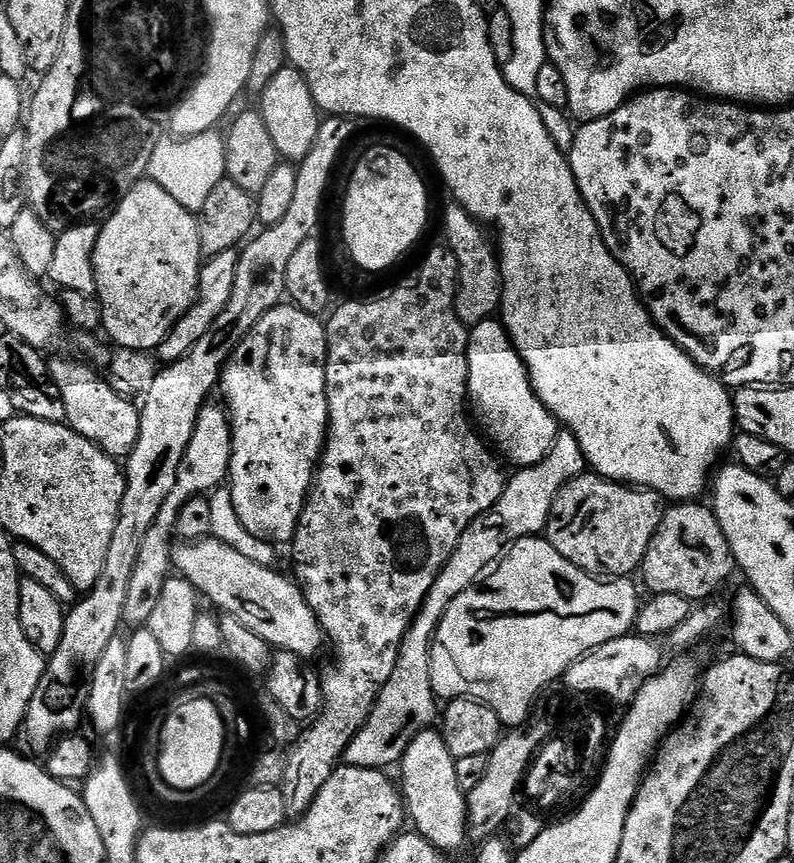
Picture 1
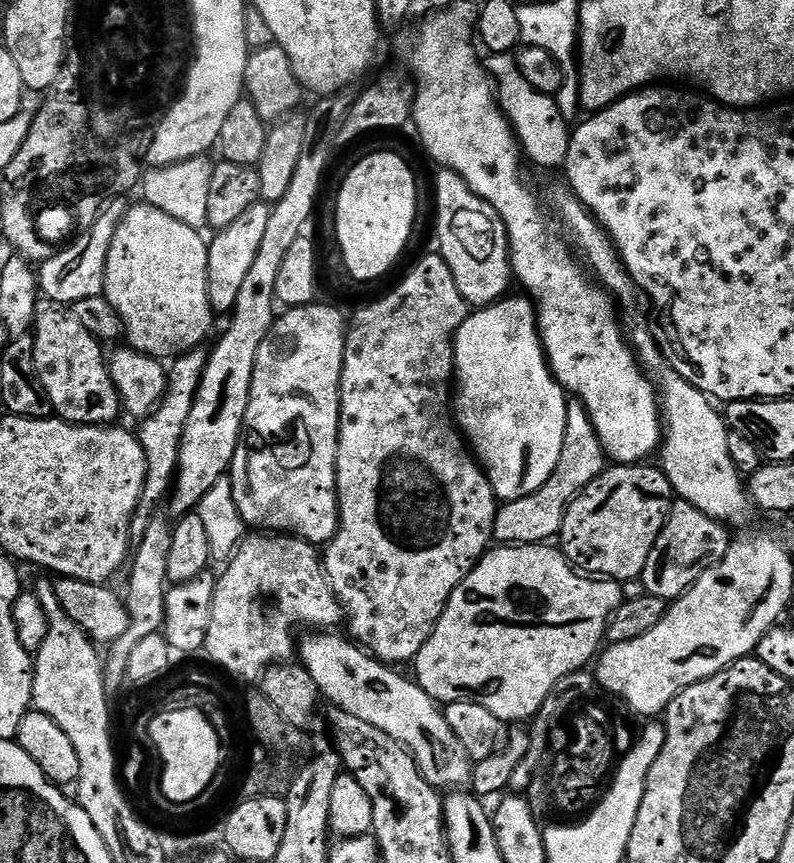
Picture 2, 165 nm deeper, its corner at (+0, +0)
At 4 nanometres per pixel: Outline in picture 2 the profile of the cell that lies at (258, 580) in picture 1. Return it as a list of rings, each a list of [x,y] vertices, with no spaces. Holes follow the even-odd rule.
[[[308,634],[298,644],[299,663],[314,678],[320,688],[320,695],[329,705],[346,710],[346,714],[354,714],[362,718],[362,722],[370,722],[370,726],[378,726],[390,738],[397,740],[401,746],[416,759],[421,774],[432,783],[437,790],[460,790],[471,781],[473,761],[462,750],[454,730],[450,730],[450,722],[446,722],[441,705],[432,700],[422,690],[415,679],[403,676],[403,671],[374,659],[365,649],[357,646],[351,639],[343,640],[336,634]]]

